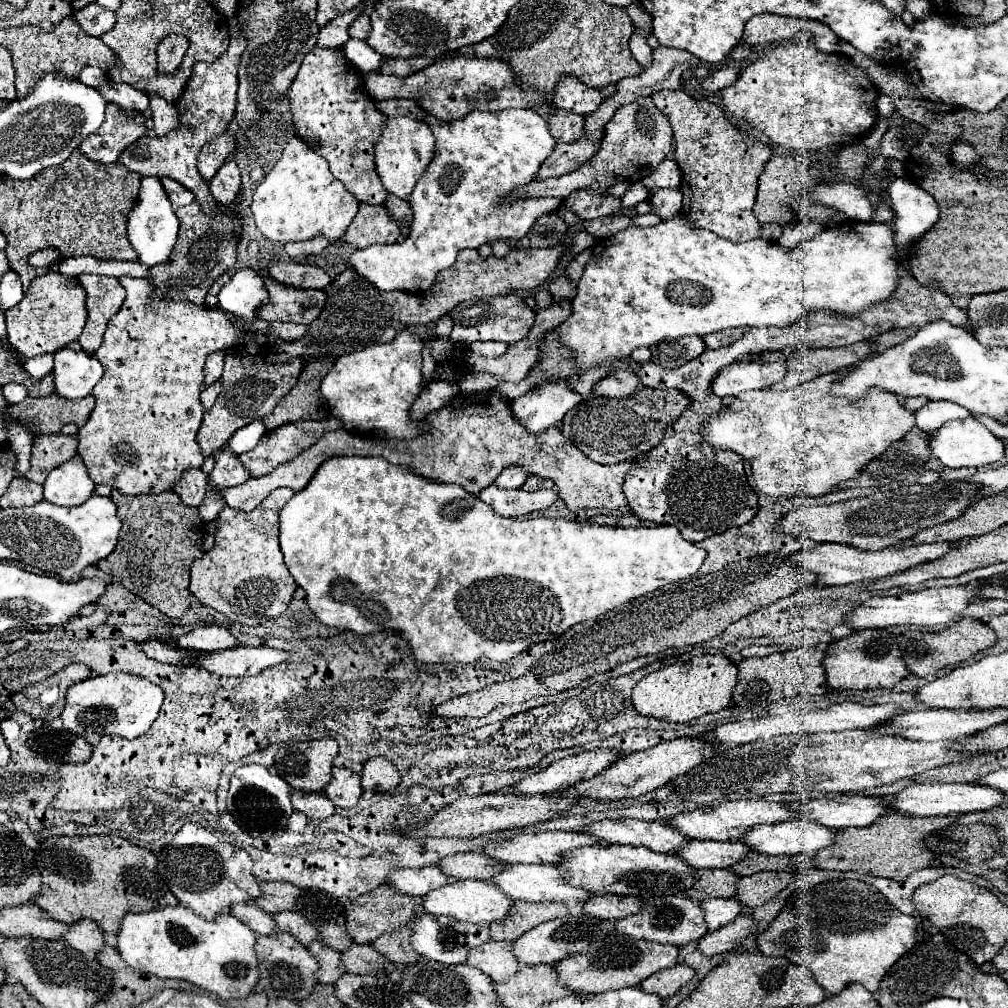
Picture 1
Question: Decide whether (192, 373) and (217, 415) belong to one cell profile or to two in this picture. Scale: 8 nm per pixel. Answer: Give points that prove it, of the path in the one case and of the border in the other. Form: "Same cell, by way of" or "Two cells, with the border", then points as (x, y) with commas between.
Two cells, with the border (204, 411), (204, 417), (196, 438), (206, 458)

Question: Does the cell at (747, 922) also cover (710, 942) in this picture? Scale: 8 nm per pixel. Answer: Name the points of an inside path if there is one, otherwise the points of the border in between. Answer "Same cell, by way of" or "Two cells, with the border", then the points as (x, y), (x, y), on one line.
Same cell, by way of (730, 933)

